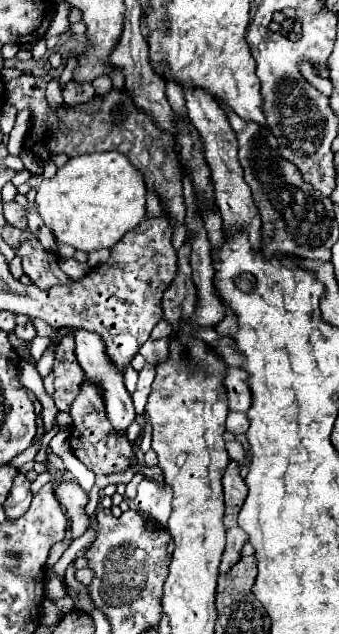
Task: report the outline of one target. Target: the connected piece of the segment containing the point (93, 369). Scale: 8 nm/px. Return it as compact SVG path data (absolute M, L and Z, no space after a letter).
M73 330L73 332L75 332L75 354L77 354L79 366L83 368L87 380L101 390L103 402L105 402L105 410L107 410L107 418L113 424L113 428L119 434L125 434L129 424L135 420L135 408L133 408L131 394L127 392L127 388L123 384L123 372L109 358L107 346L105 346L101 336L97 336L95 332L87 332L87 330Z

